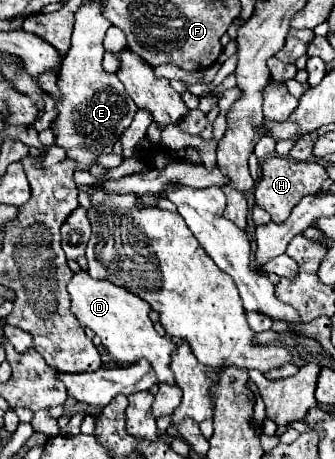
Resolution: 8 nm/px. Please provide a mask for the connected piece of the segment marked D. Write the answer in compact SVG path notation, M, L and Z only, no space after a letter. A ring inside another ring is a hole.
M87 271L75 273L67 285L67 291L71 295L73 315L79 319L79 323L83 327L89 327L91 331L95 331L95 335L101 337L103 347L115 359L127 361L127 363L147 359L153 365L153 371L157 373L161 383L175 383L169 365L171 365L171 353L177 345L171 339L161 337L155 331L153 321L149 319L151 307L147 307L147 303L143 303L143 299L139 299L137 295L131 295L131 291L127 291L115 283L91 279L91 275Z

